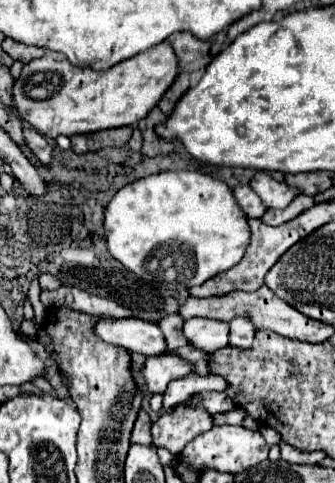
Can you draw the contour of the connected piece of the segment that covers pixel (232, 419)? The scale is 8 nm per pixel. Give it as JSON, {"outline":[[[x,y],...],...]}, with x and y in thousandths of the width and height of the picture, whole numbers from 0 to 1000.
{"outline":[[[699,843],[681,855],[645,859],[639,880],[722,880],[722,884],[740,884],[740,888],[776,888],[770,872],[752,867],[746,859],[734,859],[734,851],[722,851],[716,843]]]}

